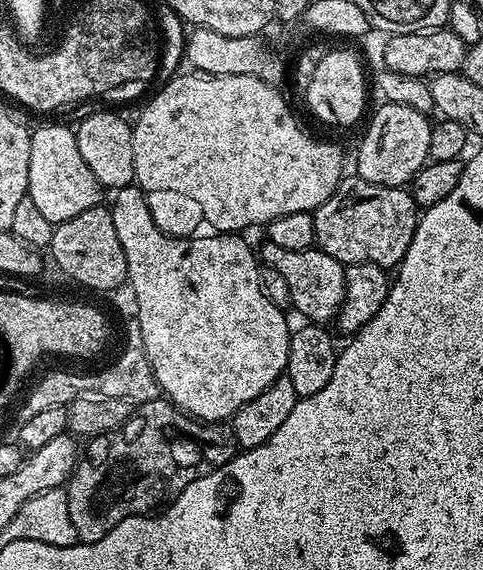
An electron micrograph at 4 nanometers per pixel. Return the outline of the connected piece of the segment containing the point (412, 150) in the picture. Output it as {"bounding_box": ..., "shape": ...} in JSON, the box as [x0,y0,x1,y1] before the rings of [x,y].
{"bounding_box":[354,100,432,187],"shape":[[[384,100],[379,110],[375,114],[370,114],[369,120],[366,122],[367,130],[363,133],[363,138],[359,141],[359,150],[355,153],[355,169],[354,172],[361,179],[365,179],[369,183],[377,183],[381,187],[400,187],[410,186],[411,180],[417,175],[417,171],[421,171],[430,158],[429,141],[431,135],[432,118],[426,113],[415,110],[411,106],[403,103],[395,103]]]}

